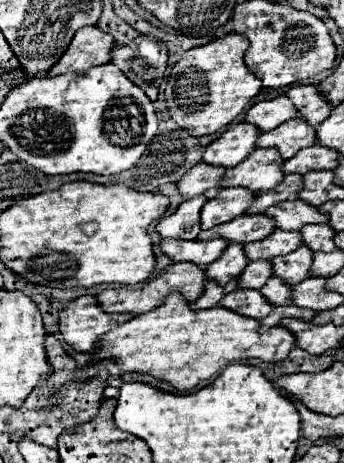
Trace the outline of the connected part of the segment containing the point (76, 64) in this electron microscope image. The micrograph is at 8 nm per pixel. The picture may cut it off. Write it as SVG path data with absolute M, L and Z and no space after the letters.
M85 26L75 34L71 46L63 54L63 60L51 68L49 76L59 76L65 72L87 72L93 66L107 64L111 62L111 50L115 44L115 38L103 32L99 26Z

